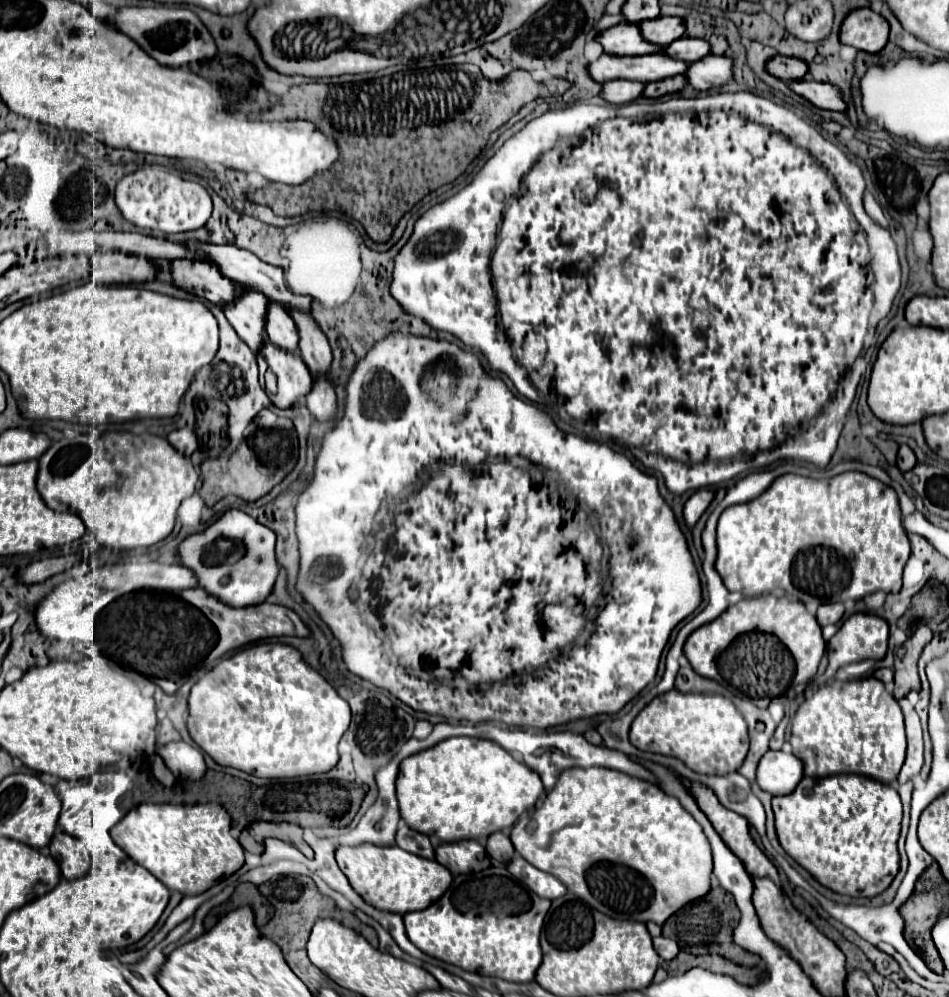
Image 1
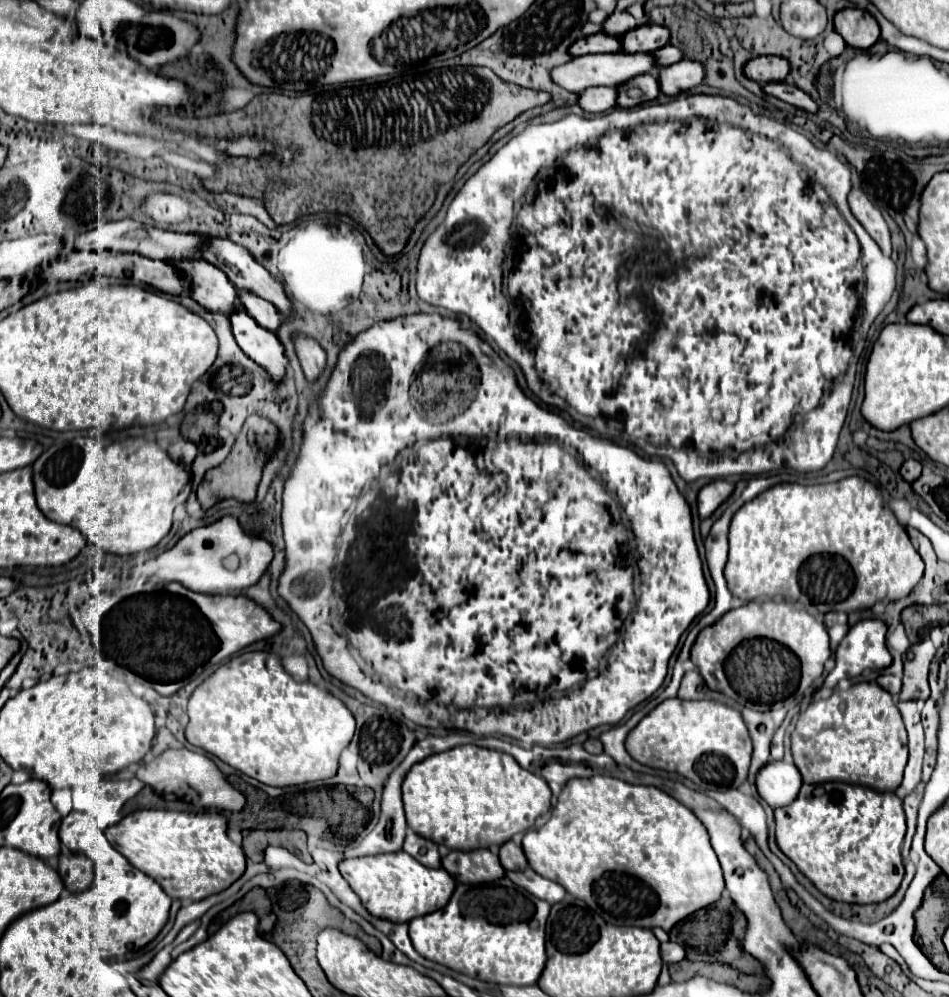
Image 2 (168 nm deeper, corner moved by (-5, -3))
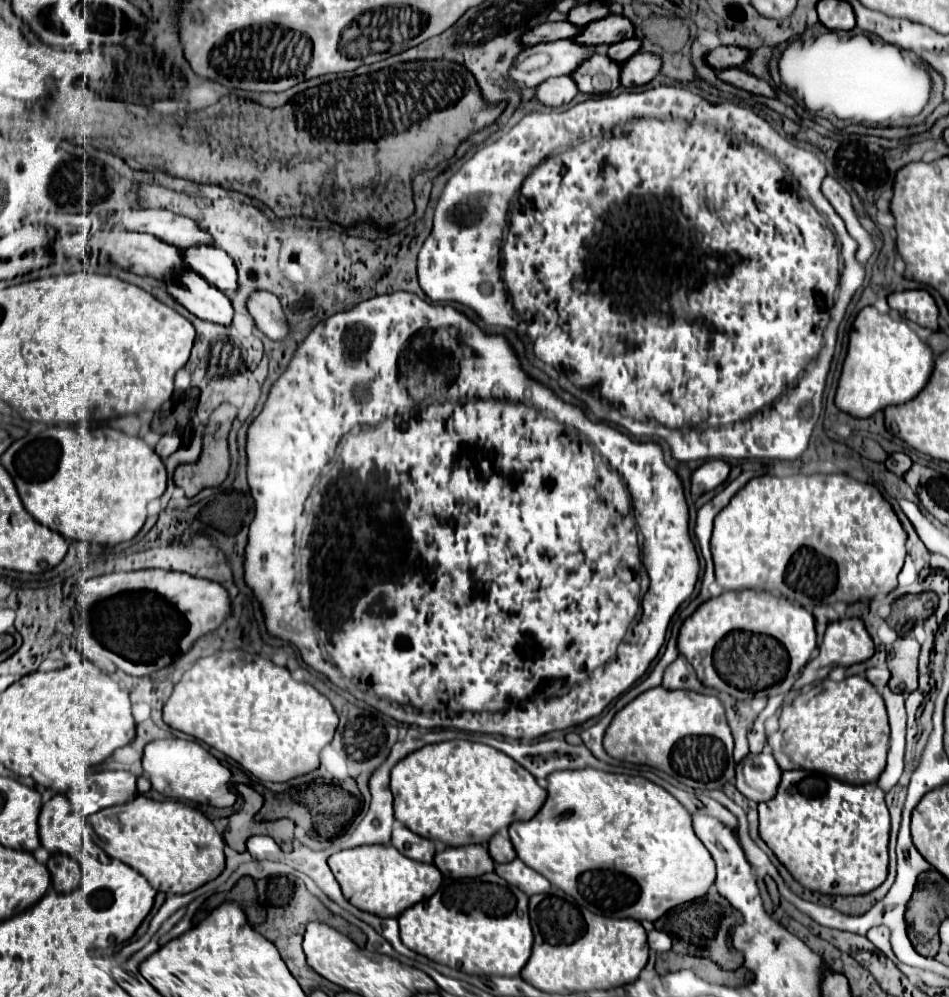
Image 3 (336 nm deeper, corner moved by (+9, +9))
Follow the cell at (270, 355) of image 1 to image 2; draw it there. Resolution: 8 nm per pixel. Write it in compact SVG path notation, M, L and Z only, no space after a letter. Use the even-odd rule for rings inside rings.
M241 307L229 315L229 321L239 347L251 355L255 363L263 365L275 381L281 381L285 375L287 357L275 333L259 327L259 323L255 323L255 319L251 319Z

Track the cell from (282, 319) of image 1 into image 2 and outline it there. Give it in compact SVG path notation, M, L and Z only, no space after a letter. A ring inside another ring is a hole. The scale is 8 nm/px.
M251 291L239 293L241 305L247 309L247 313L265 329L275 331L279 327L279 311L275 309L273 303L259 299L257 295L251 295Z

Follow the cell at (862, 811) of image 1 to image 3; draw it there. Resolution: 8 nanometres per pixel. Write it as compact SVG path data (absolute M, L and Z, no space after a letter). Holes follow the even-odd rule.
M785 771L773 799L759 803L759 835L807 889L827 895L863 895L877 889L887 877L889 811L885 793L875 783L849 785L835 777L813 771Z

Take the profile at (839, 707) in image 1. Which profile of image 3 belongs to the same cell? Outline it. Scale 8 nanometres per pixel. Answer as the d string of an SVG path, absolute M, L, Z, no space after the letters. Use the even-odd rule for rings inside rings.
M847 677L837 683L831 679L821 681L817 687L795 697L793 703L783 707L779 717L779 729L769 735L769 745L782 771L807 769L833 775L845 783L861 785L875 783L885 769L887 749L889 749L889 721L883 697L865 677Z

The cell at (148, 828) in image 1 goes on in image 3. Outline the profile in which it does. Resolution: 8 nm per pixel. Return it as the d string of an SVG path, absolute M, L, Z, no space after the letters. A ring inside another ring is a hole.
M135 797L123 805L101 809L89 817L99 847L139 871L155 891L189 893L219 877L225 867L225 841L215 825L199 811L177 801Z

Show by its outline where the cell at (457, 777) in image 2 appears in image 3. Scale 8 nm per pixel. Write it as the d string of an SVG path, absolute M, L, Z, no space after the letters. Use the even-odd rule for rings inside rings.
M465 739L443 741L435 745L425 745L415 753L401 759L391 769L391 793L395 797L395 819L405 823L417 835L425 835L427 839L441 839L449 847L459 847L465 843L481 843L487 841L501 829L509 827L513 821L531 819L545 801L547 791L539 787L533 775L525 771L519 763L509 759L505 753L495 751L489 745L473 743Z

